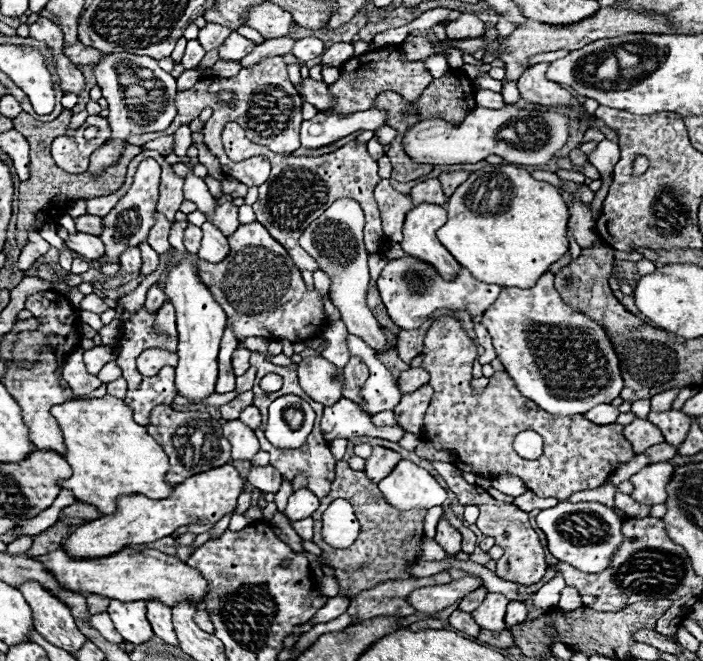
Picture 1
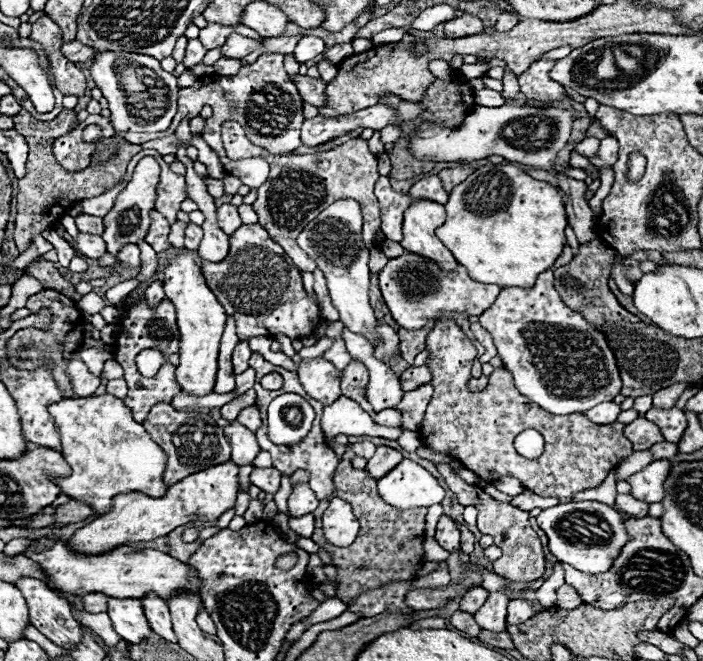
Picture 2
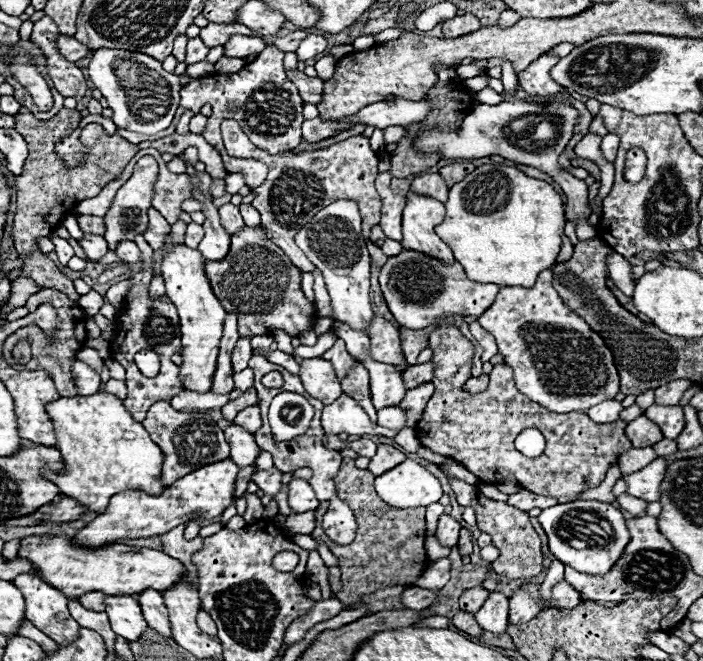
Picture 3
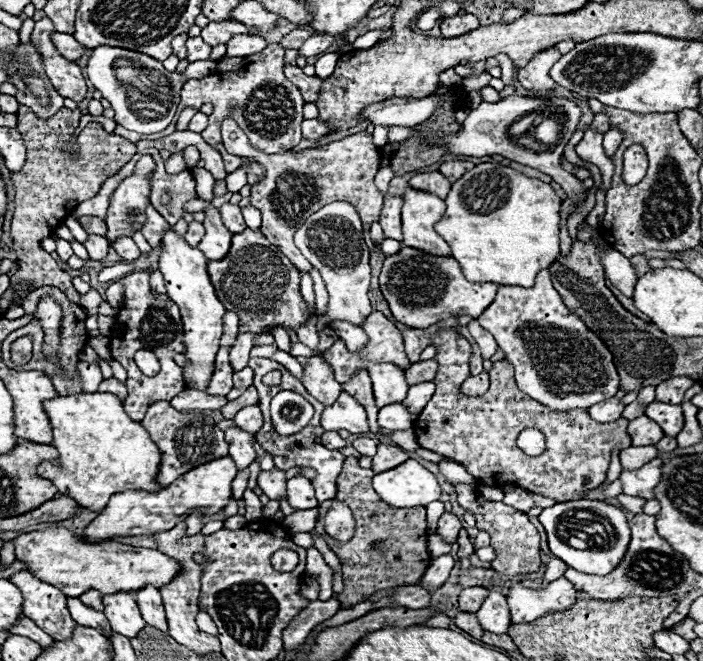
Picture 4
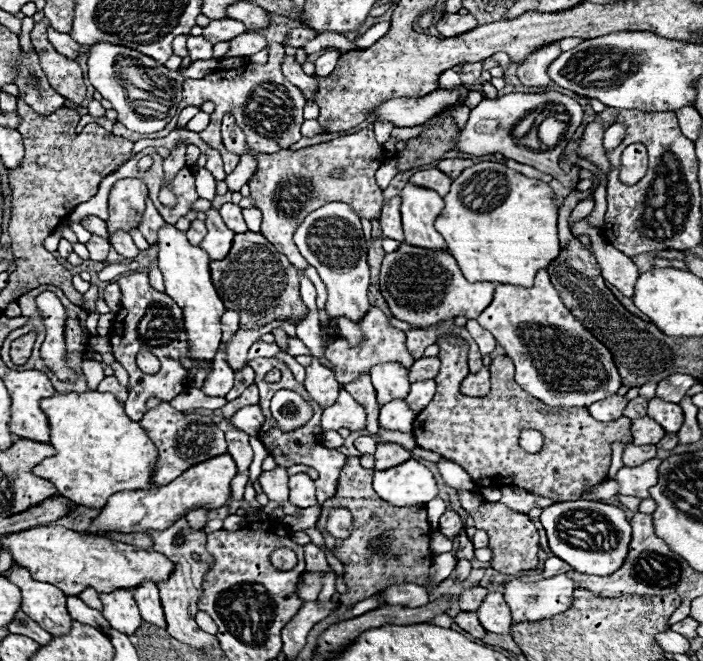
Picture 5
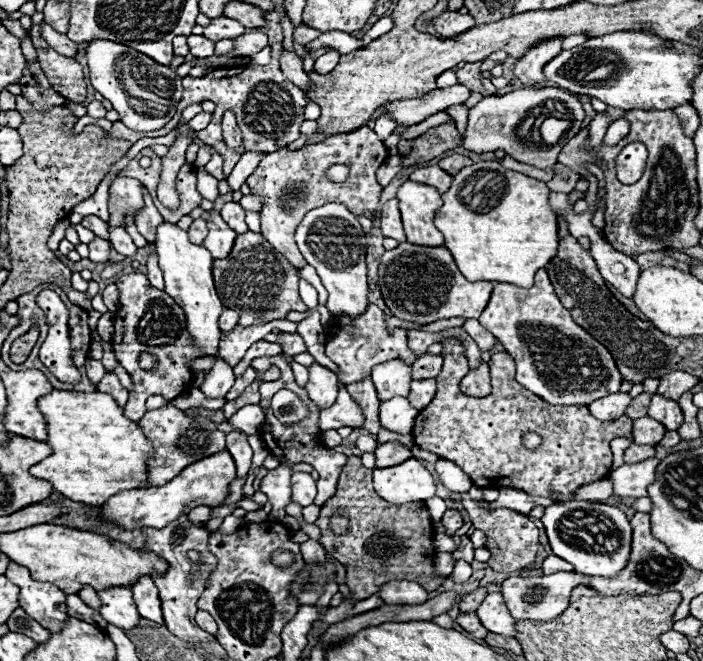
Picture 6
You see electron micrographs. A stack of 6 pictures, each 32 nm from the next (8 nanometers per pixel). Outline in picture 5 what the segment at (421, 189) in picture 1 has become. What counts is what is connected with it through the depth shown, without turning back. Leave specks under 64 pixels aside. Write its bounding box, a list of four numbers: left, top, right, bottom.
[410,168,450,198]

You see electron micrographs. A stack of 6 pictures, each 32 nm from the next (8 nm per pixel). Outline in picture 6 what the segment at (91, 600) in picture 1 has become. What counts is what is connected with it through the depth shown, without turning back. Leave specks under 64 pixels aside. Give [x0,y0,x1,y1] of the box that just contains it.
[78,586,100,610]

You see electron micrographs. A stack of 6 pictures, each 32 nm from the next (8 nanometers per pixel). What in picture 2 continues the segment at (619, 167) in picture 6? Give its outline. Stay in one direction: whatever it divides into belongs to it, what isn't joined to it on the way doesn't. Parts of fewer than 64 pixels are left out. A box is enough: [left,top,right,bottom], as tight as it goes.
[628,152,647,180]

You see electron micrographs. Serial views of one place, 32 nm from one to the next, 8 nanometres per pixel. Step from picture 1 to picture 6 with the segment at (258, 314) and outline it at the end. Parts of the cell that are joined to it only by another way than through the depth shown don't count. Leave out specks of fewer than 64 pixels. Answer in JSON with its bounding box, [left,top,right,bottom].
[214,232,308,328]

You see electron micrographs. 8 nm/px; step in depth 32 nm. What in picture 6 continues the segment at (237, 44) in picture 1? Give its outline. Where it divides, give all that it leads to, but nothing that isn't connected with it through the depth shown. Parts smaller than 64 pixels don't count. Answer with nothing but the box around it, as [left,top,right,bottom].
[228,30,268,56]

